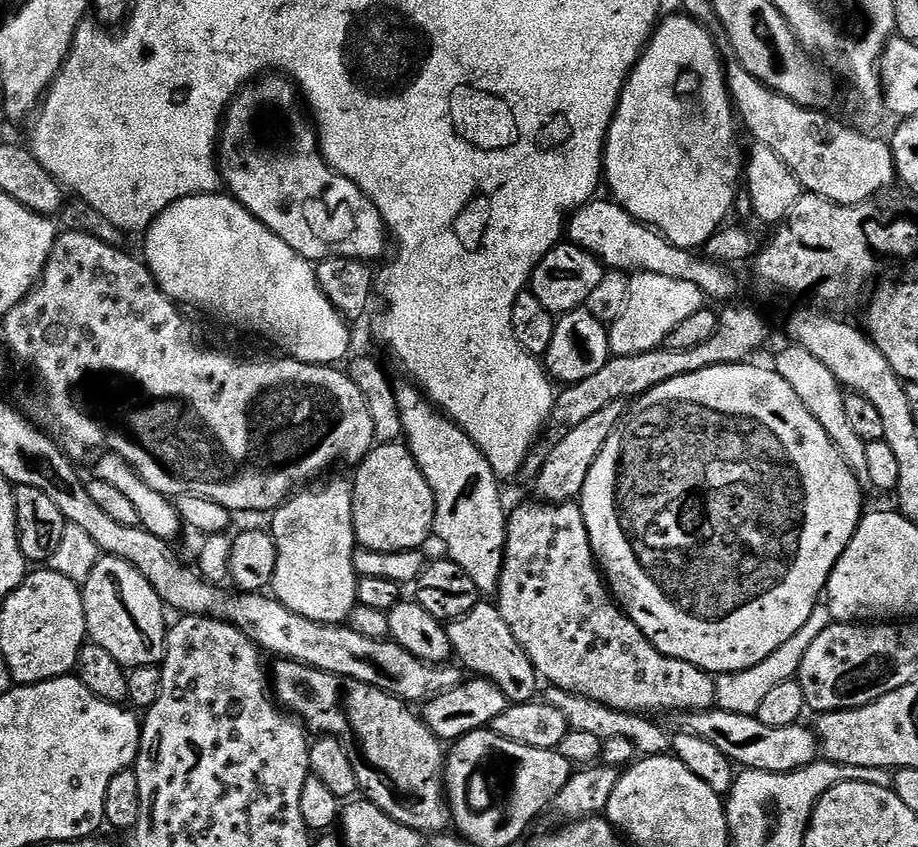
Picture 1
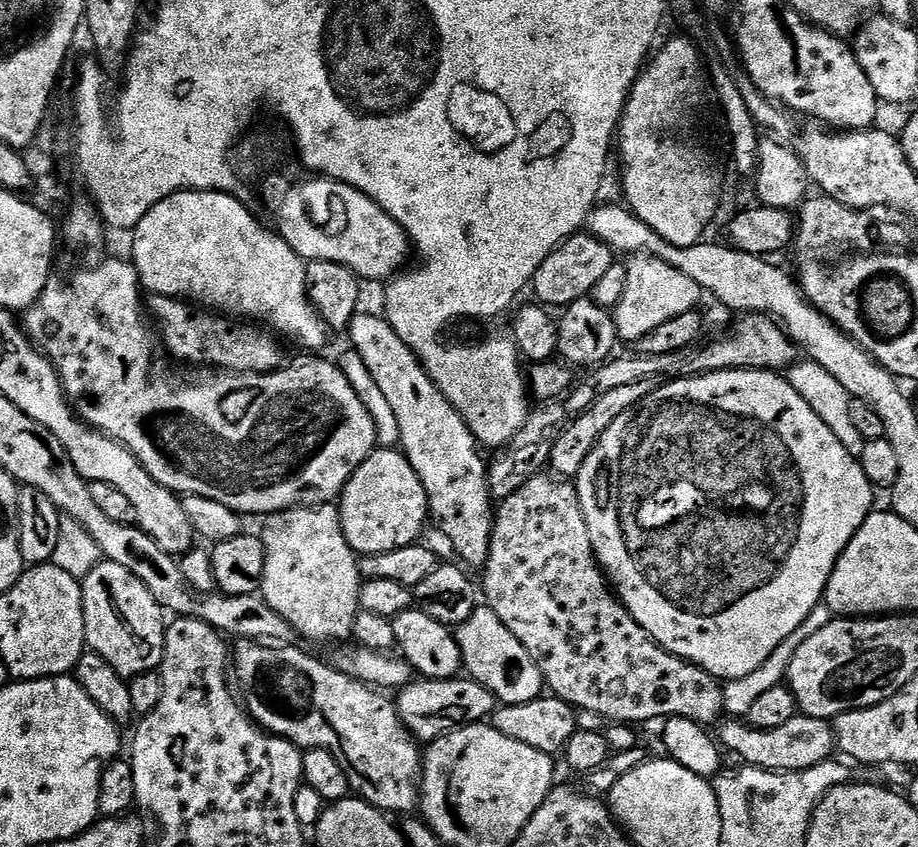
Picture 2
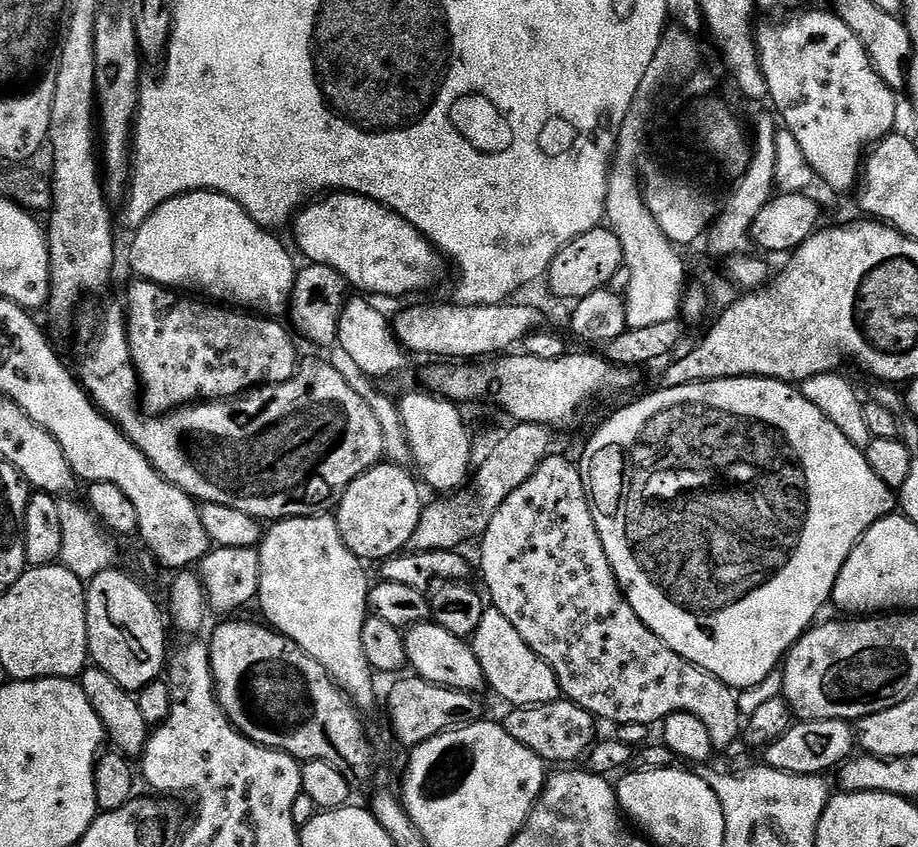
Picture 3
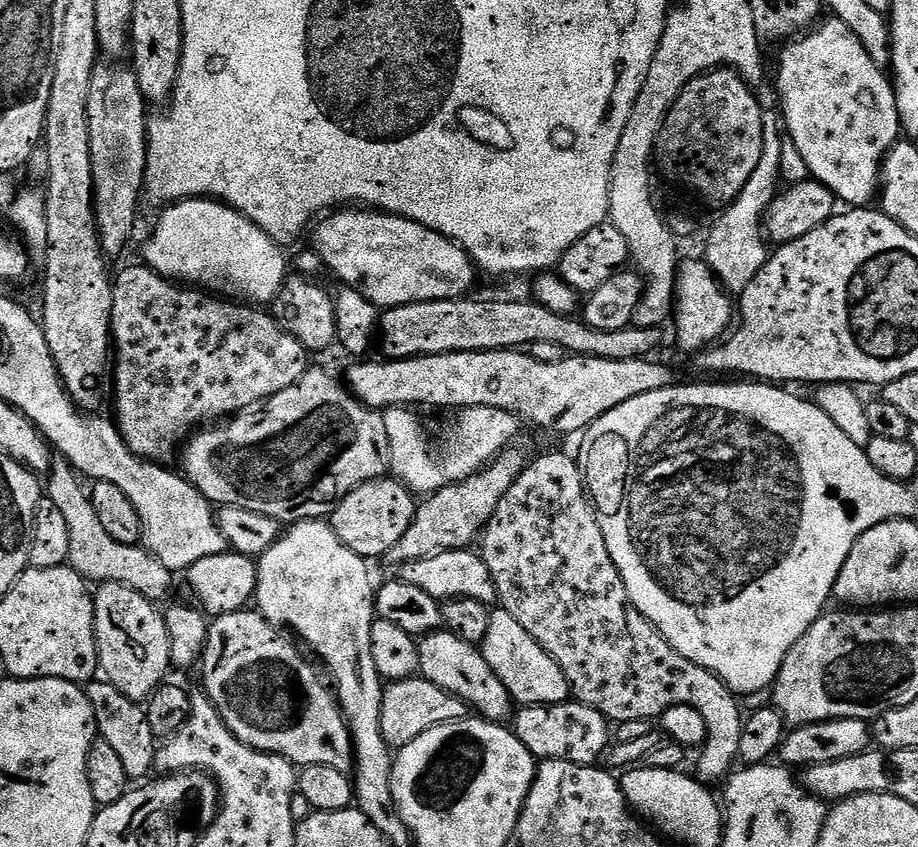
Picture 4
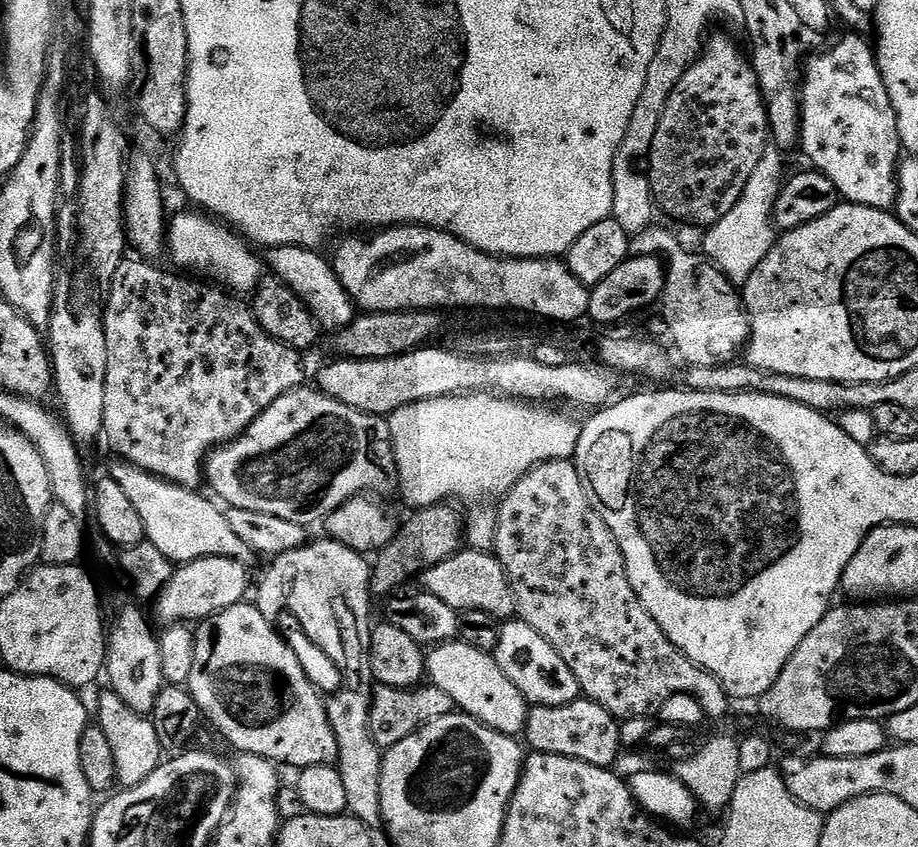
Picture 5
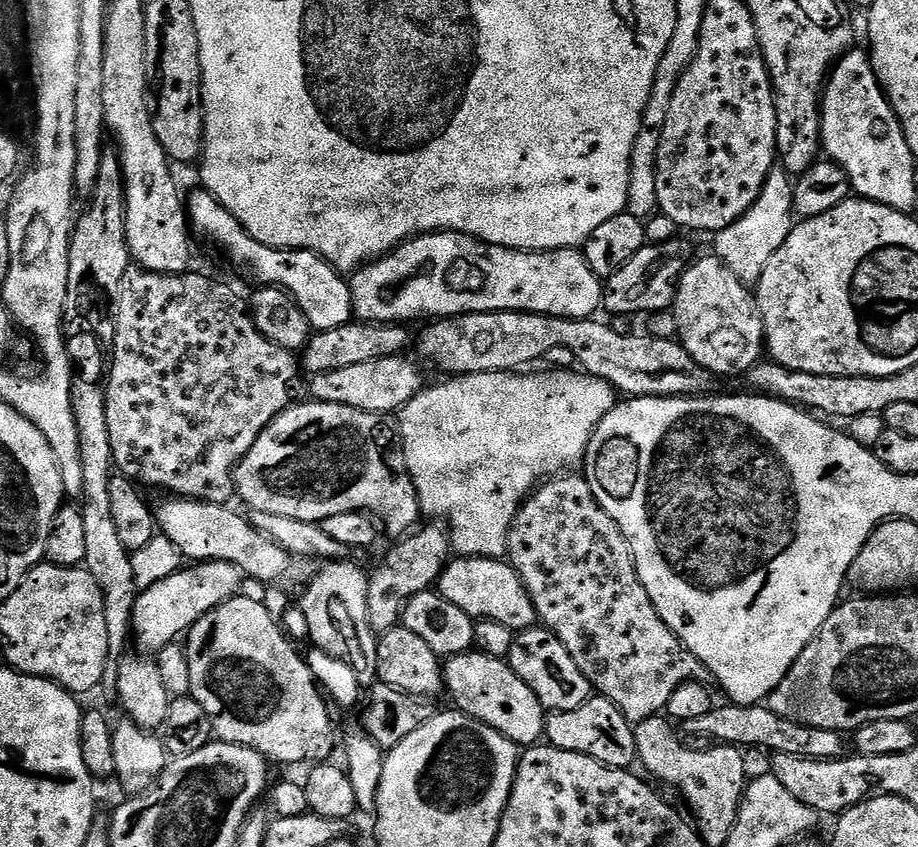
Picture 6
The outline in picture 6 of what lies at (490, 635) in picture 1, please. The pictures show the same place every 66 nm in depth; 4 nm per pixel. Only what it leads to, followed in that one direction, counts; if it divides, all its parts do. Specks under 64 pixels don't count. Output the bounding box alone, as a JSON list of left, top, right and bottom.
[506,626,593,713]

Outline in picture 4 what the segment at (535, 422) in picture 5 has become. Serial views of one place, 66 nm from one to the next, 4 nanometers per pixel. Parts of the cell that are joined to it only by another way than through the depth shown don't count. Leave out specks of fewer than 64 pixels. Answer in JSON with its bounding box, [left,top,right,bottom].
[383,407,521,494]

